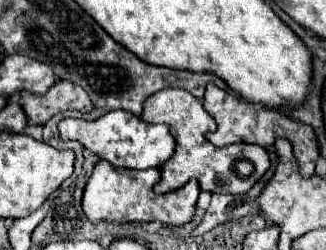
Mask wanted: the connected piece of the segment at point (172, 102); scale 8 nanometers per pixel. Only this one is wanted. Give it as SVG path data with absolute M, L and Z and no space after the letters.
M161 89L143 105L143 121L167 123L177 141L173 157L161 167L161 181L153 187L155 193L169 193L183 187L189 179L197 179L203 191L209 193L247 193L269 169L269 153L259 145L227 145L215 147L205 139L207 131L215 131L215 119L205 111L203 103L185 89Z

